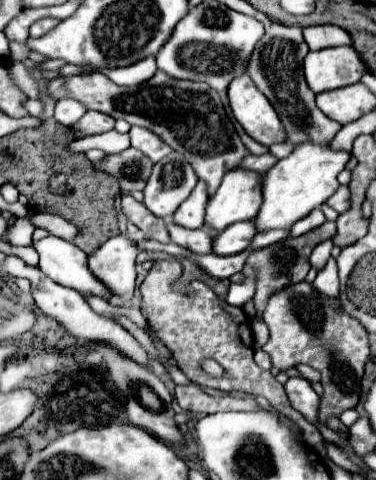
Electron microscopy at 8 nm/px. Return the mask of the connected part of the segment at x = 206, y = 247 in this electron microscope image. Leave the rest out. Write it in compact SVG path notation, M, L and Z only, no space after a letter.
M168 223L168 231L176 245L180 245L192 253L198 253L198 255L212 253L212 239L204 229L192 231L192 229L180 229L180 225Z

